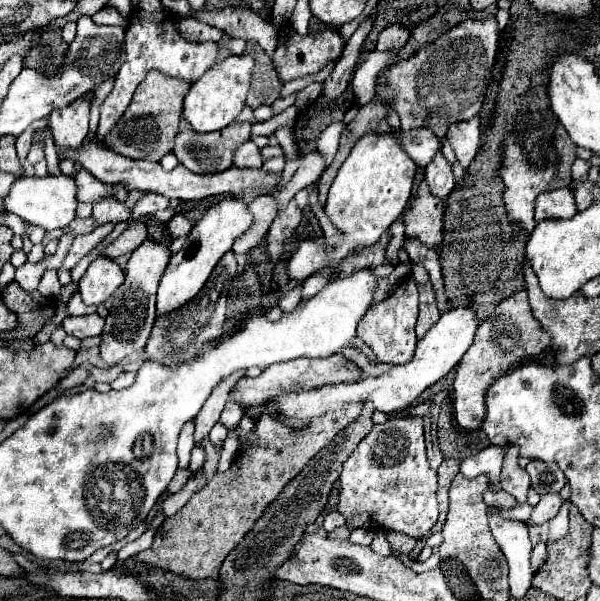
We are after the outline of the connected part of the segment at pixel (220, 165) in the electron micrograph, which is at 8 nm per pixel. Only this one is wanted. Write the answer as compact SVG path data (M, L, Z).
M233 122L223 130L199 134L193 130L181 132L175 138L173 152L179 162L197 174L213 174L231 166L237 146L251 138L249 122Z

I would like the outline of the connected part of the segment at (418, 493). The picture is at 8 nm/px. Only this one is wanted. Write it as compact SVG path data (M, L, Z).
M391 416L385 424L375 424L365 440L359 442L355 452L343 464L339 476L339 504L337 510L345 516L345 524L349 530L367 528L367 530L395 530L407 534L415 540L427 536L437 522L439 506L437 506L437 472L429 468L425 456L425 440L423 440L423 420L415 418L395 418Z

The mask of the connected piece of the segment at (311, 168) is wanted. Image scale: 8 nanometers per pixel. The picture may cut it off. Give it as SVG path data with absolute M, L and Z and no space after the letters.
M317 150L303 154L301 156L301 164L299 164L297 172L293 174L293 178L289 180L289 184L283 190L279 190L277 194L273 194L275 200L279 202L279 208L283 208L307 184L317 182L319 176L323 174L323 170L325 170L325 158L323 158L323 154L319 154Z

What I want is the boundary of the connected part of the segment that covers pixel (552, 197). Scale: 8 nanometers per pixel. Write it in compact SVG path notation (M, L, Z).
M559 188L543 192L535 200L535 220L559 220L573 218L577 214L571 188Z

